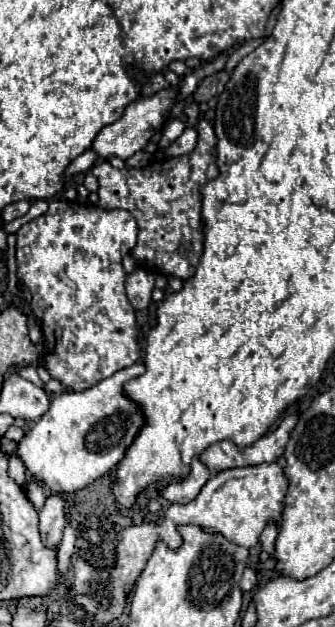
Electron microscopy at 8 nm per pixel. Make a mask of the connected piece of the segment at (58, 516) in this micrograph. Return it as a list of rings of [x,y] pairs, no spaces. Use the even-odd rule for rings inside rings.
[[[49,496],[43,510],[39,512],[39,532],[43,536],[43,544],[47,548],[55,548],[61,542],[63,526],[65,526],[65,514],[63,508],[69,502],[63,496]]]

